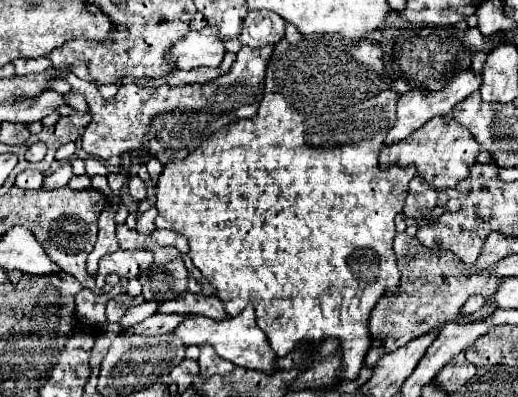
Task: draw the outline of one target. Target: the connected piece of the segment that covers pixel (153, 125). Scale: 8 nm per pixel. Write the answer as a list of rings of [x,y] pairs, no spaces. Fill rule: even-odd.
[[[269,45],[267,49],[253,49],[253,47],[243,47],[237,53],[237,59],[233,63],[233,67],[229,69],[229,73],[209,81],[209,83],[193,83],[193,85],[185,85],[185,87],[167,87],[161,85],[157,89],[153,87],[137,87],[135,83],[131,85],[123,85],[119,87],[117,95],[111,99],[103,99],[97,91],[97,87],[93,83],[81,81],[77,75],[67,73],[63,75],[61,69],[55,69],[55,77],[61,75],[63,81],[67,81],[71,85],[71,91],[83,93],[91,111],[91,123],[87,125],[85,133],[83,133],[83,149],[89,155],[101,157],[105,159],[105,163],[119,167],[121,165],[121,153],[125,151],[133,151],[133,149],[147,149],[149,155],[155,155],[161,163],[169,163],[175,159],[185,159],[191,151],[195,151],[195,147],[199,147],[201,143],[205,143],[219,127],[227,125],[227,123],[235,123],[239,119],[245,117],[255,117],[255,105],[261,101],[263,97],[263,85],[265,85],[265,69],[271,57],[275,45]]]

